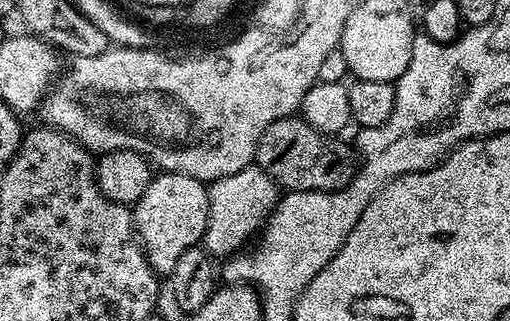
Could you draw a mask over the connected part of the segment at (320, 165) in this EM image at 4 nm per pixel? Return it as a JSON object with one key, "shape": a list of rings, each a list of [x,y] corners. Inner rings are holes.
{"shape":[[[301,116],[281,118],[268,124],[258,141],[256,165],[290,192],[300,190],[340,190],[354,179],[356,166],[350,163],[350,150],[337,137],[321,134]]]}

